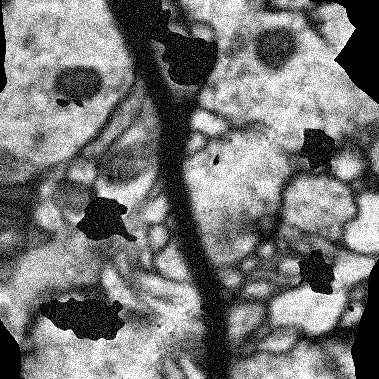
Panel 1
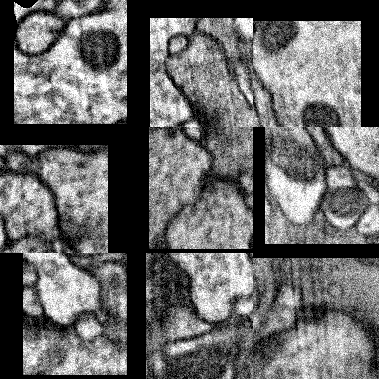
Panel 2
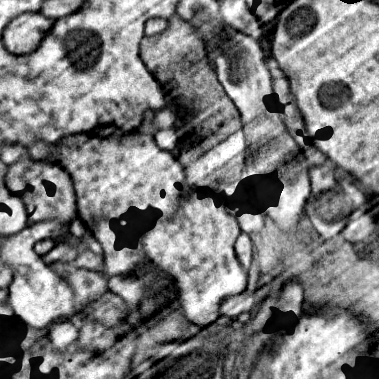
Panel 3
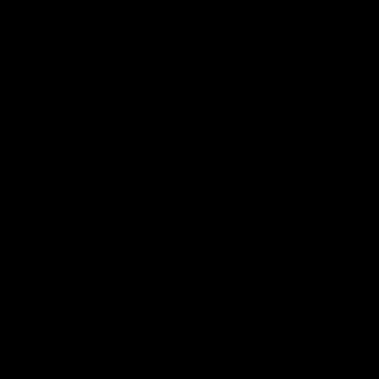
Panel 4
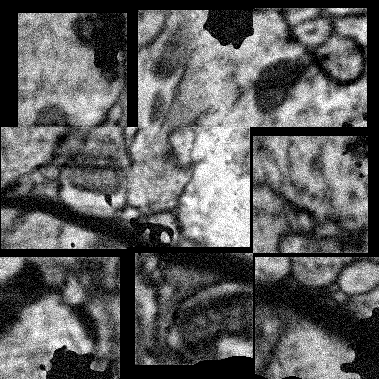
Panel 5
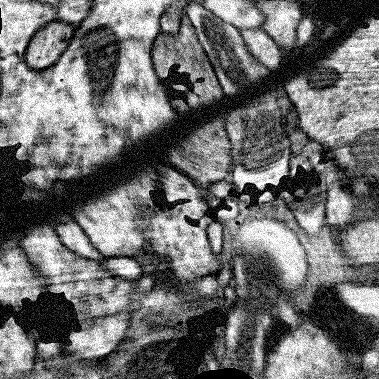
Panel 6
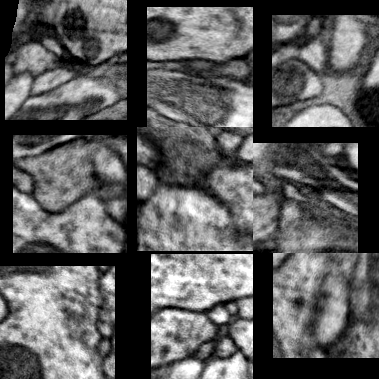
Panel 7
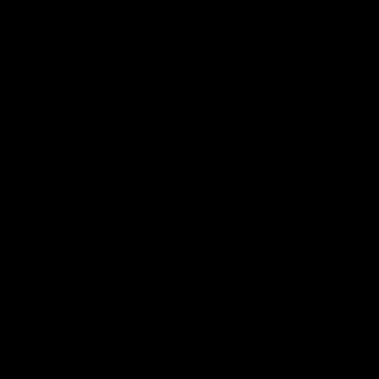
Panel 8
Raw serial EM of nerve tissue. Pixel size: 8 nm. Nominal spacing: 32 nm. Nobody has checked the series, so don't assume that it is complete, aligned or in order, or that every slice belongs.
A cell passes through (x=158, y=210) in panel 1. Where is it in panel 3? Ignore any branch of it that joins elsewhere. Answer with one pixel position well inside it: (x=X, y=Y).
(x=251, y=220)

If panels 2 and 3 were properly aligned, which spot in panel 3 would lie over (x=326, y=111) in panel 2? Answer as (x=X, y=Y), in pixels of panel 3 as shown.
(x=339, y=86)

